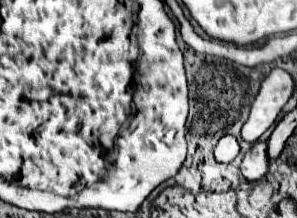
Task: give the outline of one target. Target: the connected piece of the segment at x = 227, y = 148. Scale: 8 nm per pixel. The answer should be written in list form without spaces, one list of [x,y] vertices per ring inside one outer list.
[[[225,134],[225,136],[217,142],[217,146],[215,146],[215,160],[217,160],[217,162],[227,164],[227,162],[235,160],[237,154],[239,154],[239,142],[237,142],[237,138],[233,138],[233,136],[229,136],[229,134]]]

